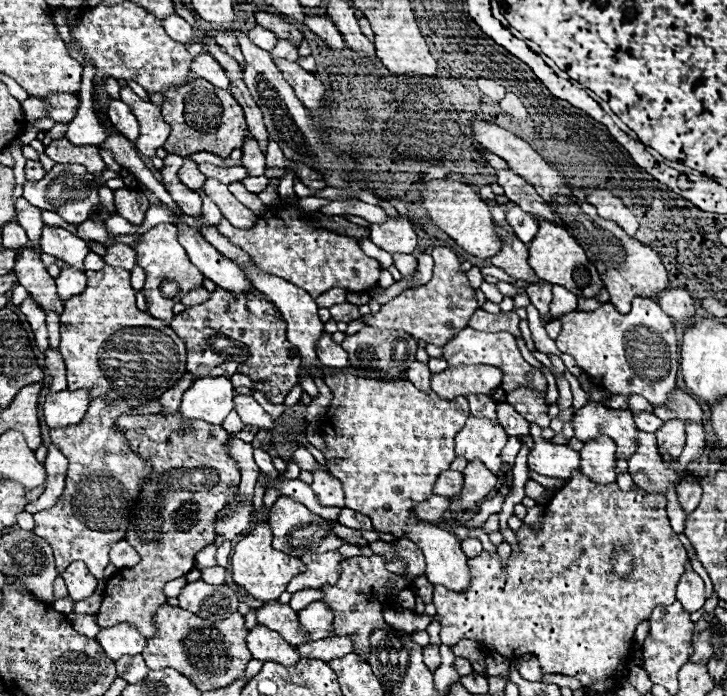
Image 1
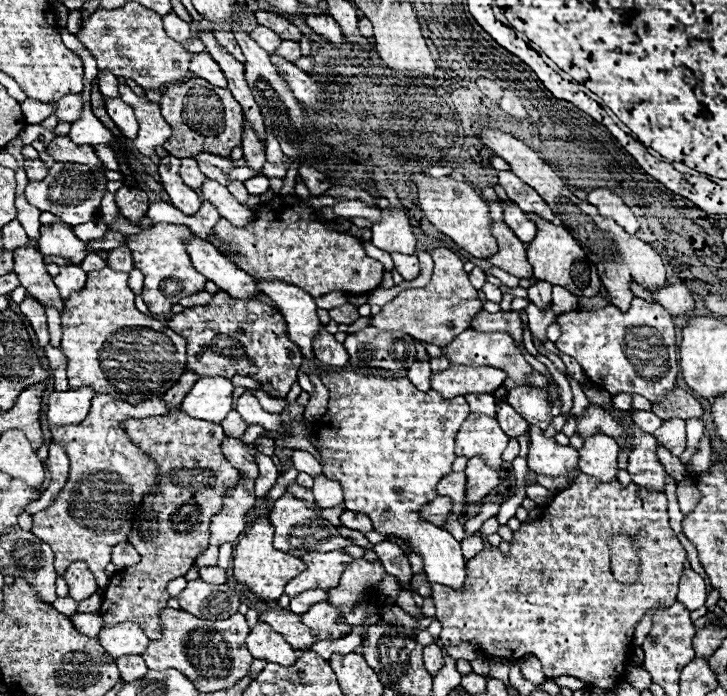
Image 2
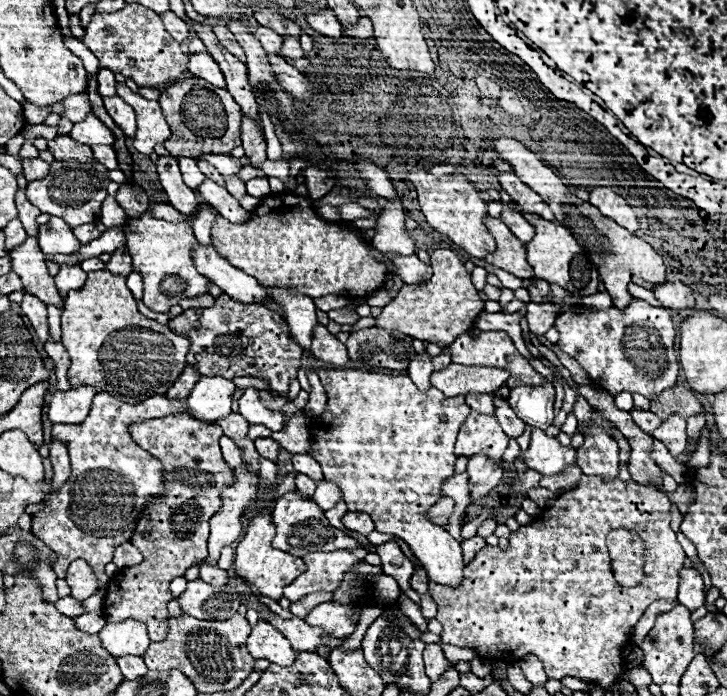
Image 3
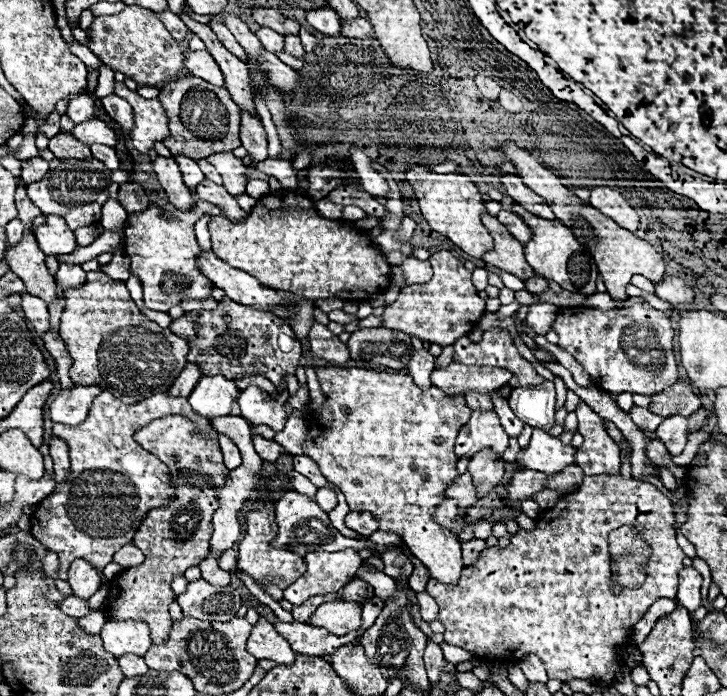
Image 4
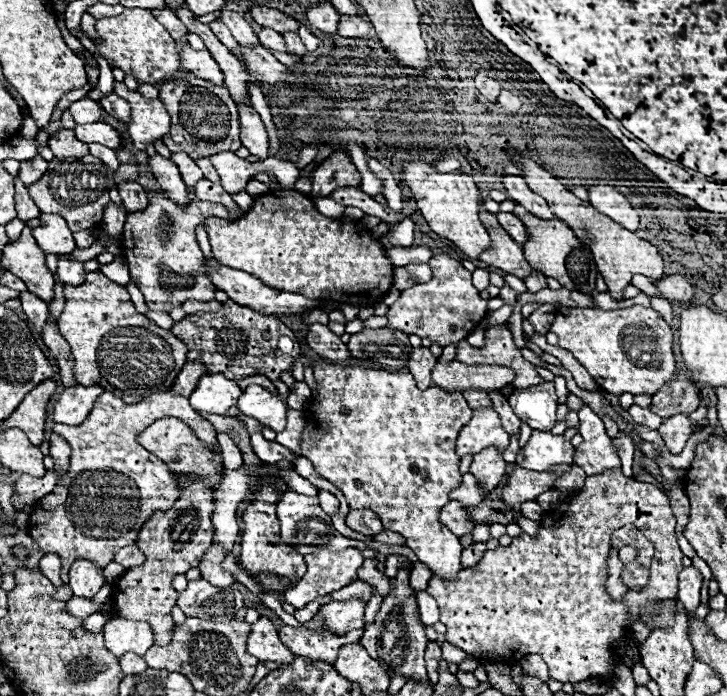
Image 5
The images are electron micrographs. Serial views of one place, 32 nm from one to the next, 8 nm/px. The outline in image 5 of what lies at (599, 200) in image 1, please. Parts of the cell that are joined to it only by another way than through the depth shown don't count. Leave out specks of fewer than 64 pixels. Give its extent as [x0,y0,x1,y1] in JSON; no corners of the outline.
[590,186,638,230]

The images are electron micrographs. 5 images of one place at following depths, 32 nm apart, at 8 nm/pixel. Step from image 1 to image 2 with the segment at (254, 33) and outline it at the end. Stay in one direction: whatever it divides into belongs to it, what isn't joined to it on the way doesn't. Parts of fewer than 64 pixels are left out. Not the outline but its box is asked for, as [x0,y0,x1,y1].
[250,26,280,54]

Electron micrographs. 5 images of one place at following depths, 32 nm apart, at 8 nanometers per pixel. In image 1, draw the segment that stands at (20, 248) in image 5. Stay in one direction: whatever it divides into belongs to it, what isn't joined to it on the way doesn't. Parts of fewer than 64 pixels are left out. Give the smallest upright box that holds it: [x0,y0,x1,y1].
[14,248,64,314]

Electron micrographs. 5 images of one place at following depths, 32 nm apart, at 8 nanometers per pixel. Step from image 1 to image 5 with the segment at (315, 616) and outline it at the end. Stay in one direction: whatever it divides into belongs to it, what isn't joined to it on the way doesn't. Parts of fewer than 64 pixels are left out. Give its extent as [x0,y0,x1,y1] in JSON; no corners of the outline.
[316,600,366,634]

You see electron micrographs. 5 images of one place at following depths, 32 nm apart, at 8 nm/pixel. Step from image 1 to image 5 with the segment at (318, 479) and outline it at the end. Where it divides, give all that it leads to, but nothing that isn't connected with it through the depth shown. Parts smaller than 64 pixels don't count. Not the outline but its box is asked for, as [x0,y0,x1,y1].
[318,490,338,514]

